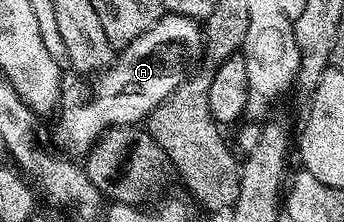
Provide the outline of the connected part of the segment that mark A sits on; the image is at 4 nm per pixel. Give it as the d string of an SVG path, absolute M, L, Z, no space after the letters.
M164 16L155 27L122 49L123 54L118 55L115 65L98 79L97 92L88 106L81 106L62 91L59 96L61 116L53 126L53 138L63 148L62 153L73 160L82 159L106 129L142 123L182 83L193 63L200 59L203 47L202 31L189 17Z

